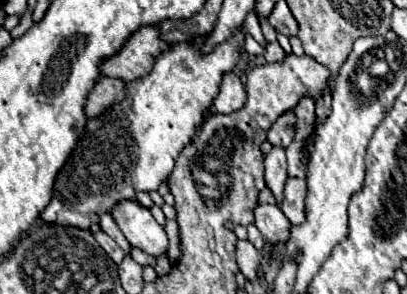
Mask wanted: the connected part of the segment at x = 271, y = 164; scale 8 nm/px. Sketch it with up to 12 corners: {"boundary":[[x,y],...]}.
{"boundary":[[281,147],[265,157],[265,183],[281,203],[287,161]]}

